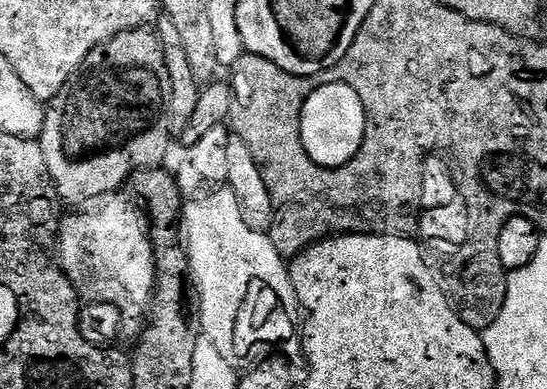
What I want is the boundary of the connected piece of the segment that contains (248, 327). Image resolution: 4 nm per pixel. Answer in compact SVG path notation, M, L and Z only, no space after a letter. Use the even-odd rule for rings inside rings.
M219 188L211 190L187 201L182 207L180 219L184 249L190 261L192 282L198 285L198 310L202 313L201 333L212 344L228 364L232 364L239 372L249 371L260 362L271 357L273 350L278 350L286 342L286 333L290 325L300 318L298 297L292 288L290 267L282 255L276 252L269 233L253 230L244 224L244 216L240 212L240 204L233 190Z

